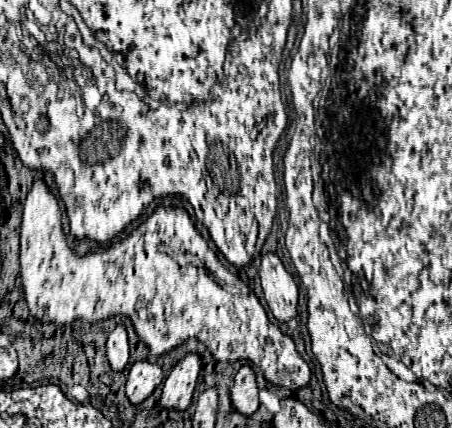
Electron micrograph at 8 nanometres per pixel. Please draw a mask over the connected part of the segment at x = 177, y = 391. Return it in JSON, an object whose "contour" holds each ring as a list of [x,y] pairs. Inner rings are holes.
{"contour":[[[187,354],[183,360],[179,360],[163,384],[163,394],[159,404],[163,408],[187,410],[195,392],[199,370],[201,370],[201,360],[197,354]]]}

